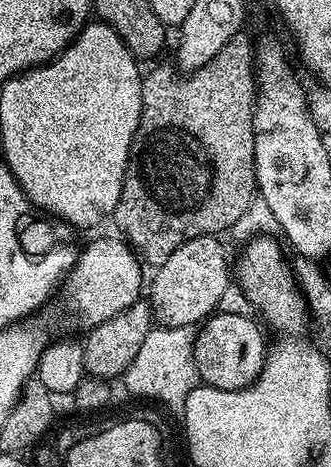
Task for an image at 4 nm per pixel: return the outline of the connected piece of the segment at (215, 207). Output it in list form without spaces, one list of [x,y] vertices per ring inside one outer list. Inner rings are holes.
[[[242,32],[231,36],[227,44],[203,68],[192,71],[188,76],[182,76],[172,65],[157,66],[153,71],[146,73],[141,79],[141,119],[137,125],[137,134],[133,137],[133,143],[129,149],[129,163],[125,169],[123,180],[123,192],[119,196],[119,204],[114,208],[111,218],[117,221],[120,237],[124,238],[134,250],[137,257],[141,259],[146,267],[156,268],[162,266],[187,240],[195,240],[204,234],[220,235],[220,230],[228,231],[247,211],[254,209],[255,199],[258,197],[257,177],[255,176],[255,144],[253,143],[253,107],[257,101],[257,80],[253,77],[253,47],[254,43],[249,42],[248,33]]]

